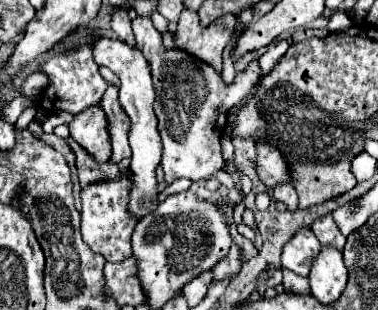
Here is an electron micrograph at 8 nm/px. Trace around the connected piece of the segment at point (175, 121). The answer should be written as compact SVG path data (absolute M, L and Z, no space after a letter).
M136 17L132 29L136 35L136 49L146 57L146 61L150 61L150 73L154 79L154 113L162 137L160 165L164 169L164 181L170 185L182 177L190 181L210 179L226 165L220 151L220 139L226 129L228 111L254 89L260 73L258 59L254 59L244 71L236 73L232 83L226 83L212 65L198 61L198 57L190 57L190 53L182 49L166 49L162 35L154 29L150 19Z

